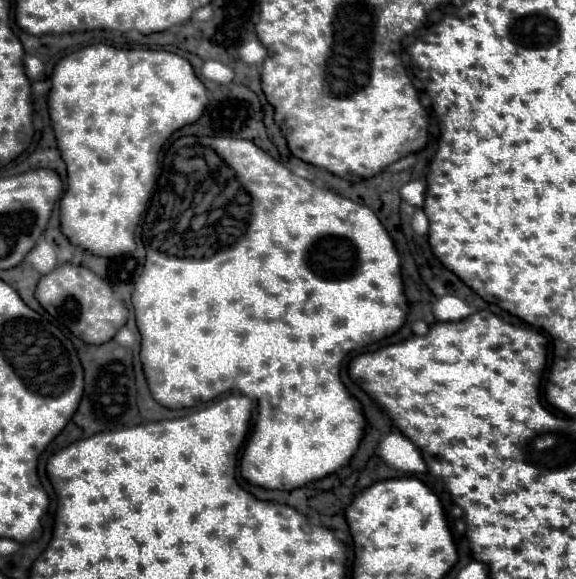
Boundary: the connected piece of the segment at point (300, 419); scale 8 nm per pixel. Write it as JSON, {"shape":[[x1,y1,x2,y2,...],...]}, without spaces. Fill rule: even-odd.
{"shape":[[180,137,172,143,164,157,164,169,158,179,158,189,152,197,146,221,142,225,142,241,146,247,146,263,141,275,134,281,132,305,136,309,136,323,142,335,140,359,152,397,160,405,170,409,192,407,180,405,190,397,206,403,228,391,240,391,256,399,256,403,260,403,256,431,252,433,240,459,240,471,252,485,266,489,296,489,314,479,322,479,334,473,338,467,346,465,360,445,366,429,366,417,362,413,360,401,346,389,340,379,342,361,350,351,358,351,364,345,372,345,396,333,404,325,408,313,400,275,400,257,376,213,366,205,354,203,330,189,322,189,316,185,314,191,312,181,296,177,288,167,284,167,280,161,276,161,272,155,268,155,248,139],[206,151,214,151,218,159,206,159]]}

